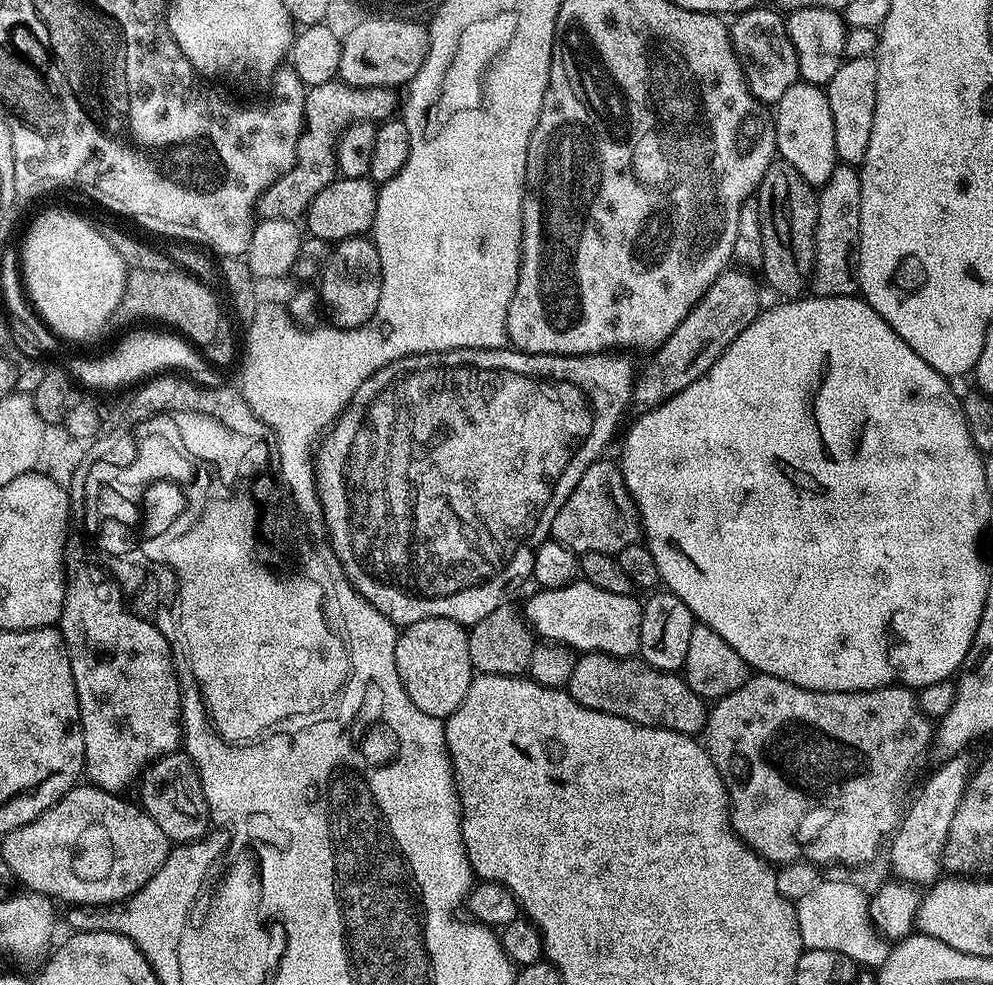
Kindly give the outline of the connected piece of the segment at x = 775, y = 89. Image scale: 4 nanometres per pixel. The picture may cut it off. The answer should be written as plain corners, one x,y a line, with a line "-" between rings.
747,8
735,17
736,21
731,21
730,35
732,37
732,49
736,51
737,58
740,59
740,68
744,72
744,80
748,84
748,89
752,92
752,97
765,106
774,106
800,80
798,70
798,54
794,54
794,42
790,42
788,26
783,15
779,16
772,8

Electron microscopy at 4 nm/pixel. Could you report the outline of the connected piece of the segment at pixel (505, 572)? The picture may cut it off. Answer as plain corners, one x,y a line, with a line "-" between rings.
508,346
503,348
455,348
449,352
427,352
417,356
403,356
386,366
382,366
382,370
378,370
368,378
360,387
358,394
348,404
348,407
344,409
340,419
333,425
332,431
327,435
326,441
318,454
317,471
317,492
320,495
320,505
325,510
328,539
331,541
331,546
336,552
348,580
355,586
356,591
362,594
362,598
370,601
379,612
386,614
386,618
390,618
393,624
397,626
407,626
435,616
445,616
459,624
471,626
478,623
482,618
486,618
486,614
498,610
506,600
504,591
515,580
525,579
527,581
531,577
534,554
538,550
538,546
549,539
552,523
558,514
558,510
562,510
566,498
570,498
574,486
578,486
578,478
582,478
582,474
586,474
586,470
595,460
601,459
605,455
604,447
611,442
612,435
615,434
616,427
619,426
620,419
624,416
624,411
630,408
632,404
634,372
632,376
632,364
622,355
624,354
619,351
609,350
606,352
591,352
585,356
531,356
528,352
513,350

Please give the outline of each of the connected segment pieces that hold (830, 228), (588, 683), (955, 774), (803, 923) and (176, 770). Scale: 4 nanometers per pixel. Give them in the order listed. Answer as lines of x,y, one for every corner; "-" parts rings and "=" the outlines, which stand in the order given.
840,164
816,197
816,266
810,288
817,296
855,296
858,292
854,257
860,243
862,186
859,171
851,164
=
585,652
577,659
574,674
570,674
570,682
566,690
584,708
614,714
618,718
626,718
630,722
651,728
696,734
703,729
706,719
705,701
701,700
698,694
694,694
694,690
690,690
683,675
658,670
647,664
643,658
611,656
605,652
=
964,754
949,756
952,757
925,782
920,797
911,801
890,842
892,868
896,871
893,873
918,886
931,885
941,875
939,872
944,864
944,847
948,844
950,828
974,772
974,764
972,766
=
823,879
814,890
796,902
799,936
805,948
838,951
858,966
879,969
889,957
891,947
872,924
869,895
858,885
844,880
=
183,751
171,752
169,756
160,756
144,769
139,777
140,797
138,803
154,822
177,845
190,844
201,840
210,831
208,803
202,794
202,782
198,770
192,765
191,758

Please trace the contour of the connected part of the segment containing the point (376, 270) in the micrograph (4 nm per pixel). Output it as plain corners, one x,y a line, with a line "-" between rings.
367,235
351,236
348,240
341,240
328,253
328,260
324,270
318,277
318,296
328,307
332,315
331,323
337,328
357,328
362,326
378,310
378,298
382,294
382,262
378,258
375,243

